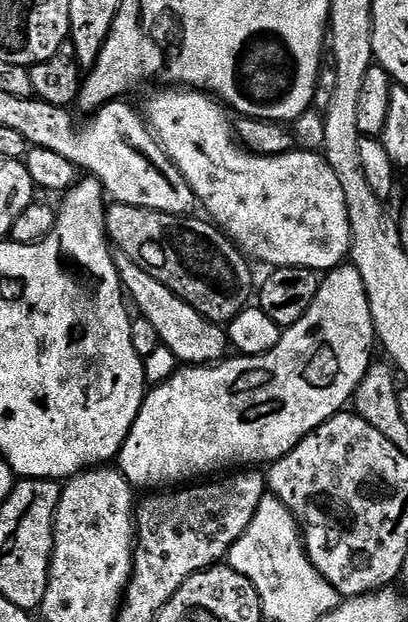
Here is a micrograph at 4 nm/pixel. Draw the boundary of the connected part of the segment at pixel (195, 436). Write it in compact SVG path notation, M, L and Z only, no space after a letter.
M340 265L333 271L326 272L322 276L319 288L312 304L303 317L291 327L286 328L281 341L269 353L260 355L241 355L228 357L218 363L210 365L183 365L176 371L173 377L169 377L164 383L152 386L146 392L141 409L137 413L137 421L133 421L133 429L129 437L123 443L123 448L117 456L119 472L129 480L132 487L142 489L171 489L176 485L187 485L192 481L202 480L204 477L214 476L216 473L226 472L228 469L243 469L248 465L270 465L276 459L289 454L299 442L309 433L313 433L325 421L329 421L335 415L344 410L343 407L352 402L357 388L366 377L371 368L373 356L371 350L377 347L377 336L375 333L375 322L369 309L369 297L365 293L365 281L361 281L361 273L353 265Z

